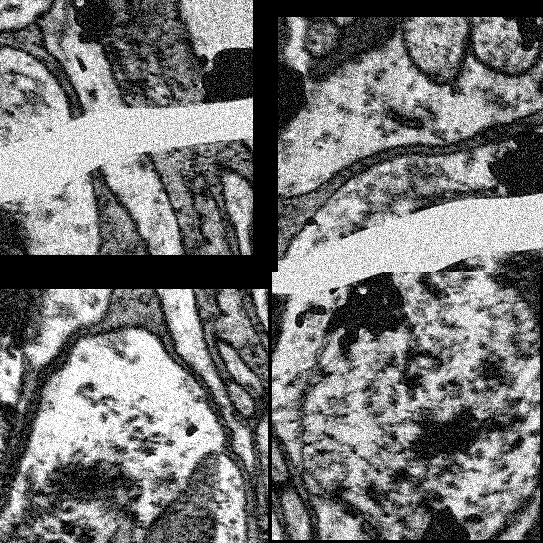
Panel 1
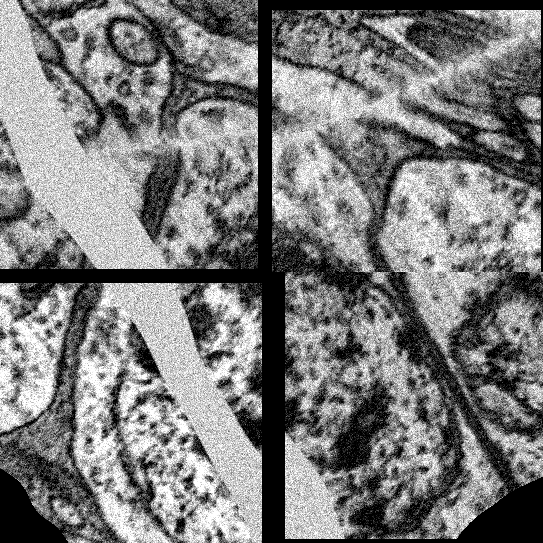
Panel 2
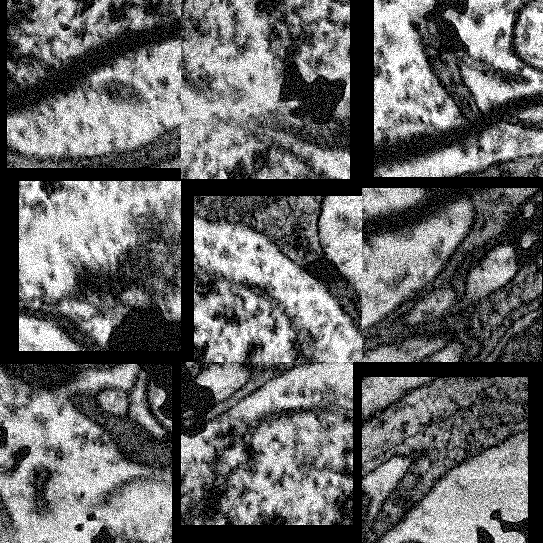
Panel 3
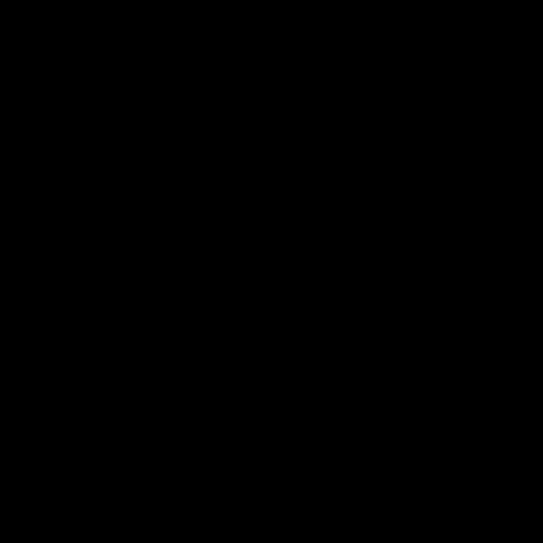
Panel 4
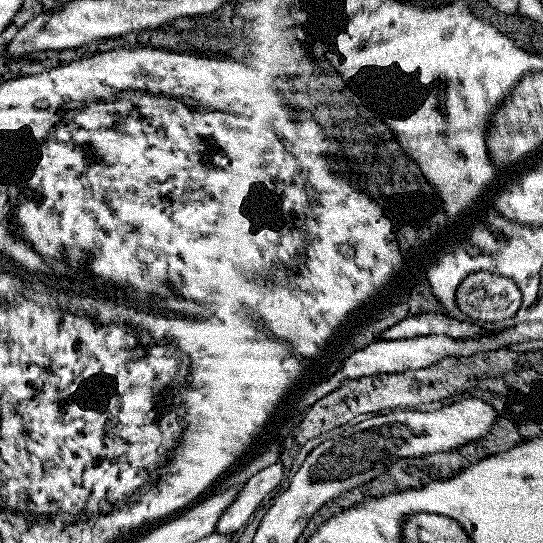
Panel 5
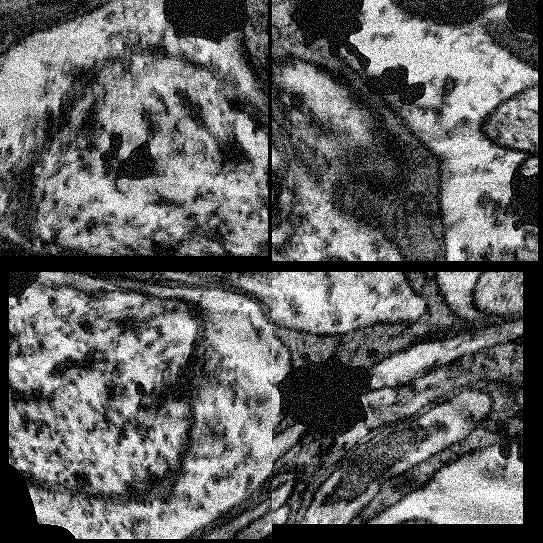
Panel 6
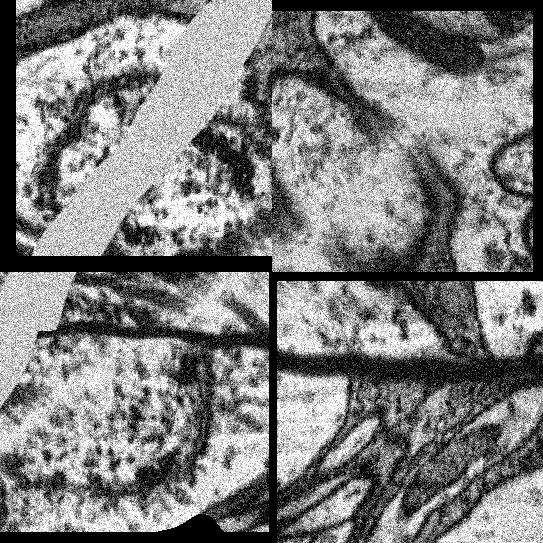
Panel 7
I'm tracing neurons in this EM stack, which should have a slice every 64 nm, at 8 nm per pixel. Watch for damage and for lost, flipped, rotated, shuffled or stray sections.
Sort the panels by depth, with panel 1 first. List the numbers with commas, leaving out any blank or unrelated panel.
1, 2, 3, 5, 6, 7

